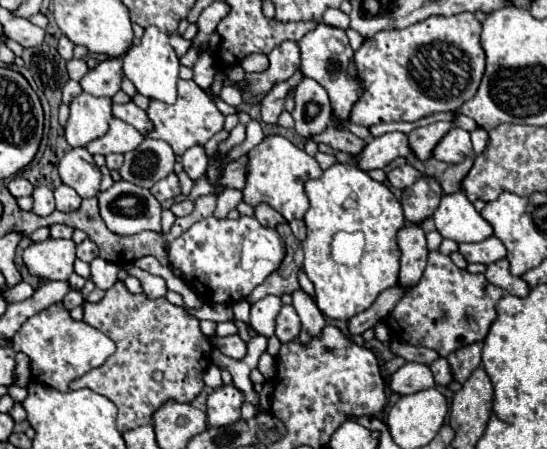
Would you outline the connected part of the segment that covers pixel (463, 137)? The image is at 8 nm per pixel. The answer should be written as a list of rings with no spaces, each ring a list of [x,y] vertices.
[[[454,126],[434,148],[434,158],[448,162],[448,164],[458,164],[462,162],[468,154],[472,152],[472,140],[466,130],[460,130]]]

